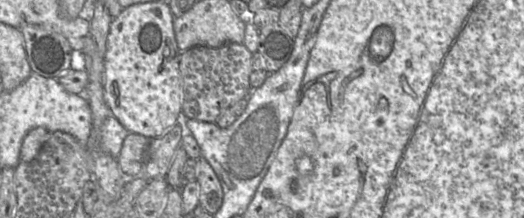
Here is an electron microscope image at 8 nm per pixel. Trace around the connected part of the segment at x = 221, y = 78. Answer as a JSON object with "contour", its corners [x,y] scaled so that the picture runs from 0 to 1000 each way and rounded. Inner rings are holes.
{"contour":[[[437,197],[422,216],[374,211],[361,229],[345,239],[344,330],[349,376],[347,514],[353,523],[353,532],[366,550],[378,550],[387,560],[410,560],[426,505],[437,495],[454,459],[466,445],[473,445],[475,463],[475,427],[479,422],[479,394],[477,394],[479,289],[481,289],[481,243],[468,216],[464,197]]]}

